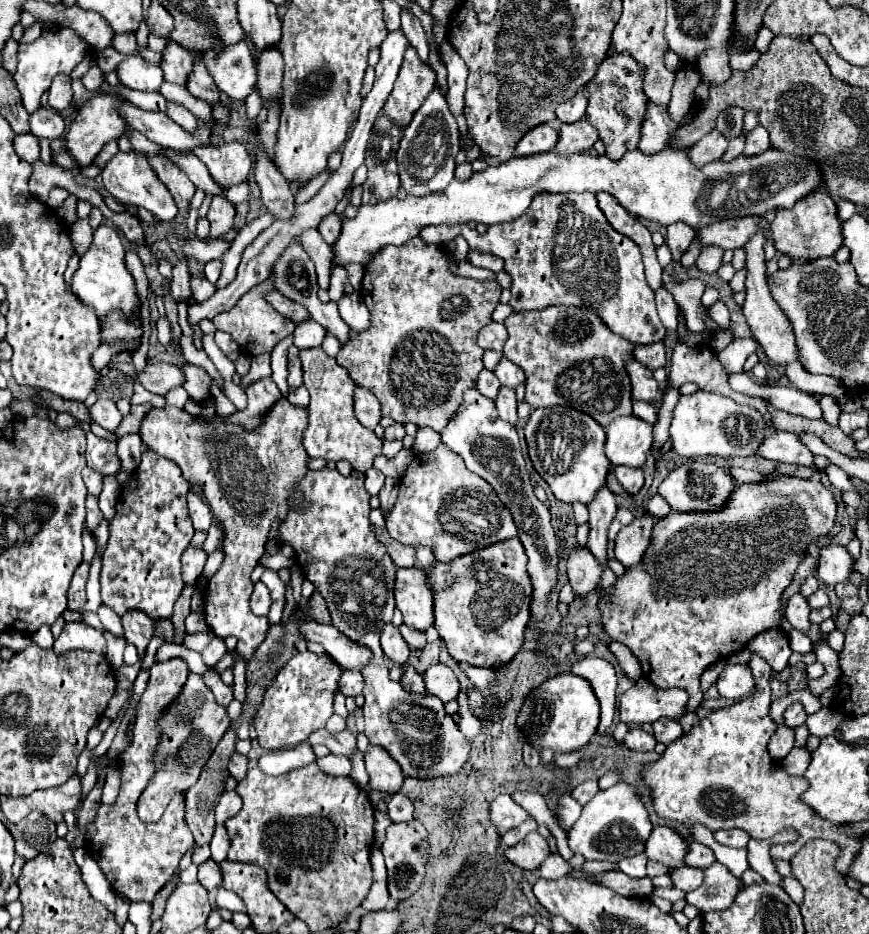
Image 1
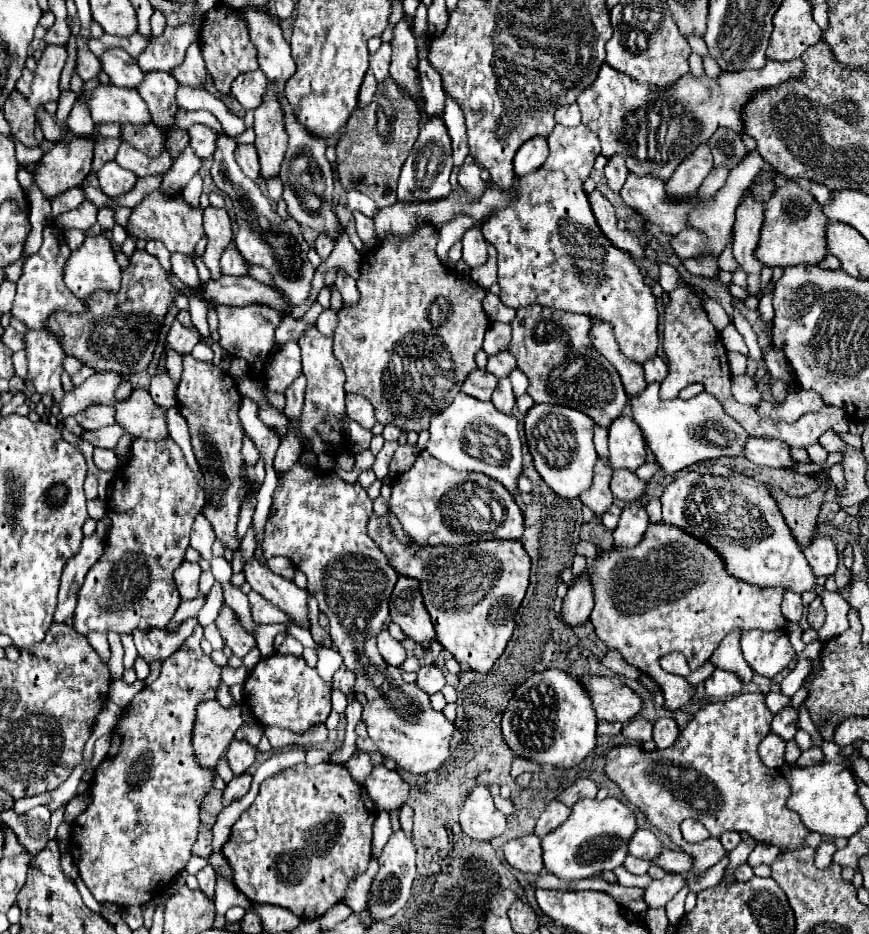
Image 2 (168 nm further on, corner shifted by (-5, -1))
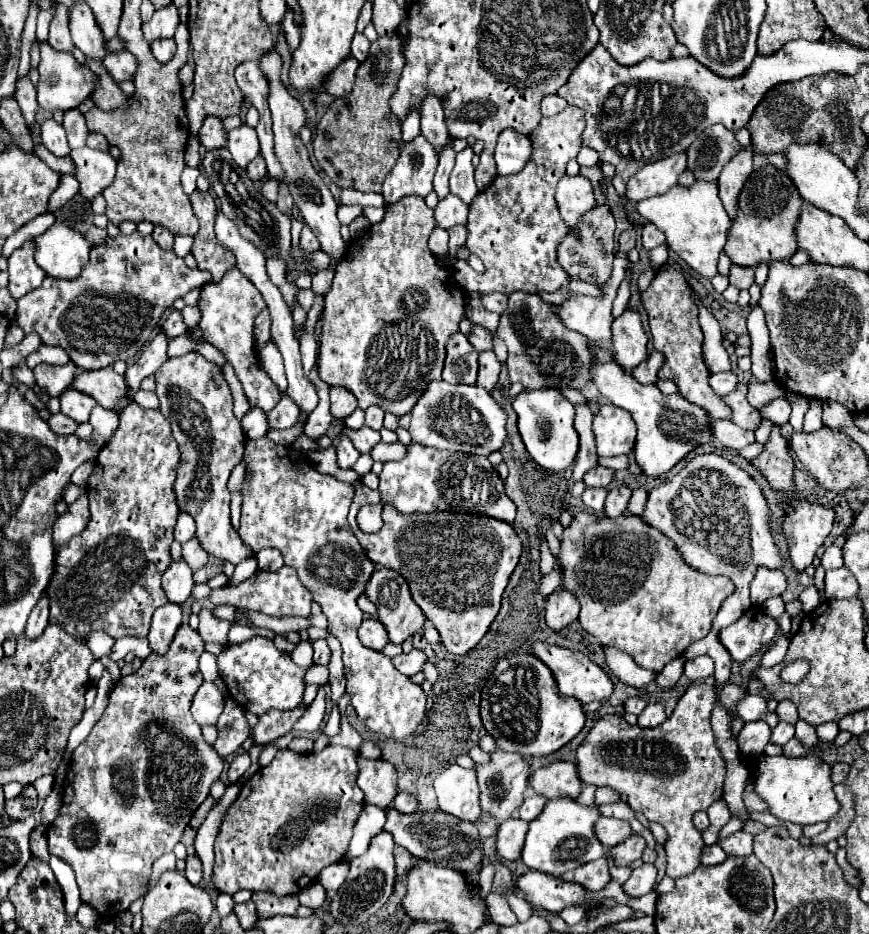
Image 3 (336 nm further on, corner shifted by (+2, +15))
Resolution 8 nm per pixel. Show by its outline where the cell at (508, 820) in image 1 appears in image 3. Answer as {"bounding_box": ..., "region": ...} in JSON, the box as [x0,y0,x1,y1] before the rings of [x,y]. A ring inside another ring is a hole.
{"bounding_box":[433,764,479,822],"region":[[[451,764],[435,778],[433,788],[437,792],[437,804],[443,812],[469,822],[479,818],[479,786],[473,770]]]}

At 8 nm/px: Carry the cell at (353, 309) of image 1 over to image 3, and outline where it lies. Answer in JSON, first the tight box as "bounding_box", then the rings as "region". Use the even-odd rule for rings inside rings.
{"bounding_box":[261,50,347,264],"region":[[[271,50],[269,54],[265,54],[261,58],[261,70],[265,72],[267,80],[269,80],[269,88],[271,88],[271,94],[269,94],[269,108],[271,108],[271,120],[273,120],[273,136],[275,136],[275,156],[277,160],[281,162],[281,166],[285,168],[285,182],[293,194],[293,200],[305,220],[305,224],[313,230],[313,234],[319,238],[321,242],[321,250],[327,252],[331,258],[333,258],[333,264],[341,262],[345,252],[347,252],[347,246],[345,246],[345,240],[341,238],[341,232],[339,232],[339,220],[335,216],[337,212],[337,202],[331,194],[331,190],[327,188],[323,176],[321,176],[321,168],[313,168],[311,162],[309,162],[309,154],[307,154],[307,148],[305,144],[299,140],[299,130],[303,128],[305,124],[305,110],[303,106],[287,92],[287,88],[281,84],[279,80],[279,72],[281,72],[281,56]]]}

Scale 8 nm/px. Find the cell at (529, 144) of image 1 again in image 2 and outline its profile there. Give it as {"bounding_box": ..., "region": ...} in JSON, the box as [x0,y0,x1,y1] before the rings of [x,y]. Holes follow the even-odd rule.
{"bounding_box":[514,136,548,176],"region":[[[534,136],[528,142],[520,146],[520,150],[514,156],[514,172],[516,176],[526,176],[540,168],[544,160],[548,158],[548,142],[544,136]]]}

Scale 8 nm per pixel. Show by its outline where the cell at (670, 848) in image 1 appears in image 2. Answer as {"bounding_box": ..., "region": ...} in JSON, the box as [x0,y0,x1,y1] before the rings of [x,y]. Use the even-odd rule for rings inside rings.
{"bounding_box":[630,830,664,862],"region":[[[638,830],[630,840],[630,854],[642,860],[648,860],[648,862],[656,860],[656,856],[660,856],[660,850],[664,850],[662,842],[650,830]]]}

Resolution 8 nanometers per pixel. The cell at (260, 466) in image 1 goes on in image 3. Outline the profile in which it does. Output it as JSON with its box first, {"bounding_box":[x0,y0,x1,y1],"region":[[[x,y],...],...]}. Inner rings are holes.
{"bounding_box":[71,366,127,410],"region":[[[111,366],[101,368],[101,370],[89,370],[89,372],[79,372],[71,384],[73,390],[79,390],[83,394],[89,394],[91,398],[97,400],[103,408],[111,410],[117,406],[117,402],[125,396],[127,384],[125,376],[113,372]]]}

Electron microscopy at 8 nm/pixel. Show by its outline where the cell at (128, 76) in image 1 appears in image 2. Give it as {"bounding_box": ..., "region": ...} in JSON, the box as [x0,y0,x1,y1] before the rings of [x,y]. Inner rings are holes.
{"bounding_box":[100,48,146,88],"region":[[[114,48],[100,56],[102,70],[110,76],[110,82],[124,88],[138,88],[144,82],[146,72],[136,64],[136,58],[132,58],[128,52]]]}

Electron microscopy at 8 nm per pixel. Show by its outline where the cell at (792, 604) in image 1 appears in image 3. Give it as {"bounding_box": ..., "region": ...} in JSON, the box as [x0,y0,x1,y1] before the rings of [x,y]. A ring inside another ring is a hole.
{"bounding_box":[749,568,785,606],"region":[[[759,568],[753,584],[749,586],[749,596],[751,604],[761,606],[767,598],[771,596],[781,596],[785,592],[785,576],[781,570],[769,570],[769,568]]]}

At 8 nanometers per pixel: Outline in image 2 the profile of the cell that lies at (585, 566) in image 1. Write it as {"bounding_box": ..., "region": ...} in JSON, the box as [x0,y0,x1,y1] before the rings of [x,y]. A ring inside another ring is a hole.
{"bounding_box":[562,572,594,626],"region":[[[582,572],[580,578],[568,588],[568,594],[562,602],[564,622],[568,626],[584,624],[590,618],[592,606],[594,606],[594,592],[590,584],[590,576],[588,572]]]}

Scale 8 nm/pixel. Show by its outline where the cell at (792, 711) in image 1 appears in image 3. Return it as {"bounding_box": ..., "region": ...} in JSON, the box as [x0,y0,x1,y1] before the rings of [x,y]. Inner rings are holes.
{"bounding_box":[729,694,779,728],"region":[[[745,694],[745,698],[737,700],[737,704],[729,708],[729,714],[731,718],[739,718],[743,722],[763,720],[771,728],[775,728],[779,722],[779,718],[767,710],[767,700],[763,700],[761,696],[753,696],[753,694]]]}

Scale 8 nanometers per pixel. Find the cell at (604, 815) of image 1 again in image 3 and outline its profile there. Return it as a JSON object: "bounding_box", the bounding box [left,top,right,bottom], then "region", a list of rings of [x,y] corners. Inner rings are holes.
{"bounding_box":[521,798,605,878],"region":[[[573,798],[549,800],[543,812],[529,824],[529,832],[521,850],[523,864],[529,866],[531,870],[561,878],[565,872],[605,856],[605,848],[601,846],[601,842],[595,838],[593,832],[593,824],[597,822],[597,818],[599,812],[595,804],[585,808],[579,806]]]}

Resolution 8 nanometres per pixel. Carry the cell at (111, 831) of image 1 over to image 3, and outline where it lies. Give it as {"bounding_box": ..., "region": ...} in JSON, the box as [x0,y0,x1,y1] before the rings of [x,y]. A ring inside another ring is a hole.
{"bounding_box":[47,626,223,918],"region":[[[181,626],[165,656],[151,654],[135,674],[115,684],[101,720],[87,740],[73,750],[67,784],[63,784],[63,806],[55,822],[47,826],[47,848],[49,854],[75,870],[81,902],[91,904],[103,918],[129,910],[137,898],[145,896],[153,862],[173,850],[193,812],[209,796],[211,784],[219,780],[223,770],[223,760],[205,742],[199,724],[189,712],[191,698],[203,684],[199,672],[201,652],[203,640],[199,632]]]}

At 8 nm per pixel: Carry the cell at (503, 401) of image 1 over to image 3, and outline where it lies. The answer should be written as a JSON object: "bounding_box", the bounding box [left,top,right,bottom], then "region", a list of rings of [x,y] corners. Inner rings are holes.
{"bounding_box":[477,350,501,390],"region":[[[491,350],[479,352],[479,374],[477,374],[479,386],[483,386],[485,390],[493,390],[493,386],[497,384],[497,378],[499,378],[499,370],[501,370],[501,364]]]}

